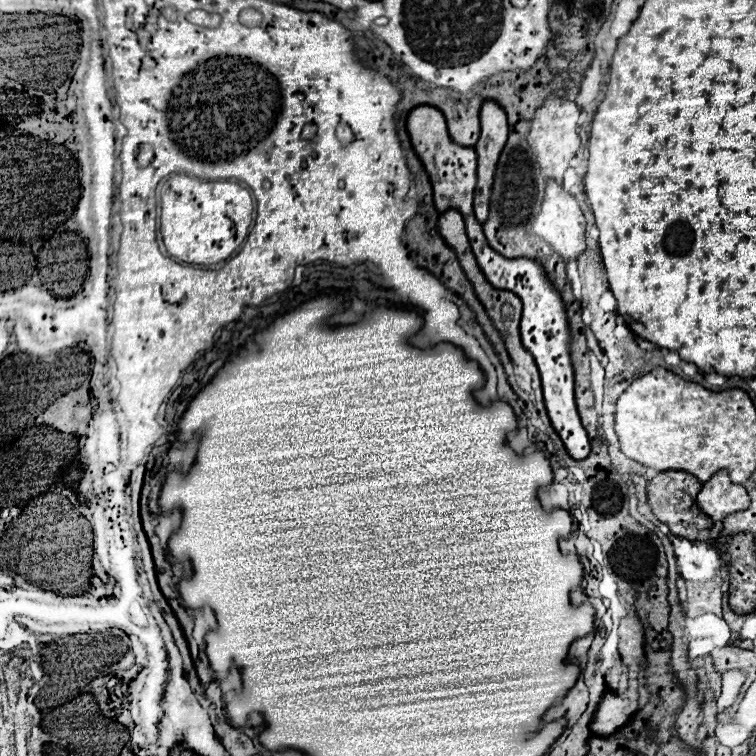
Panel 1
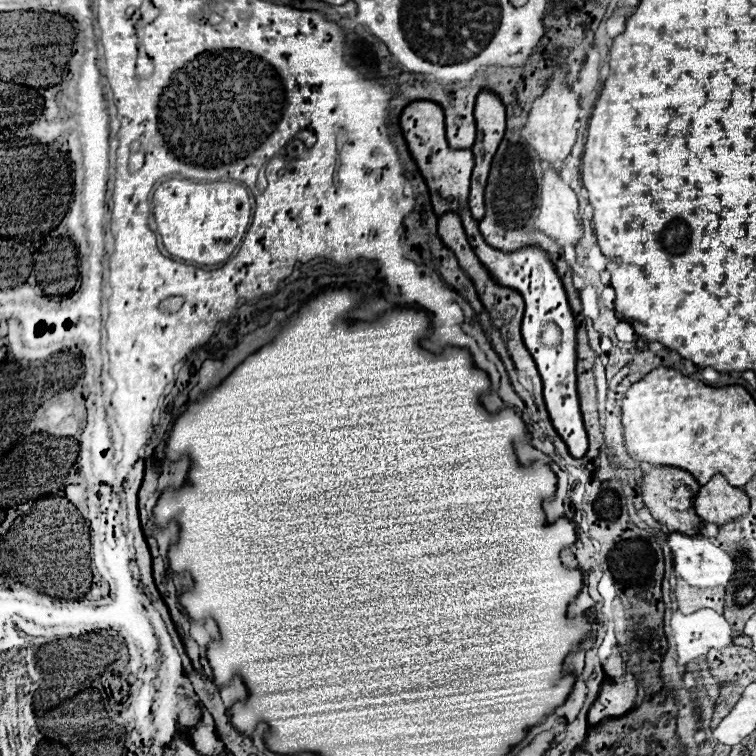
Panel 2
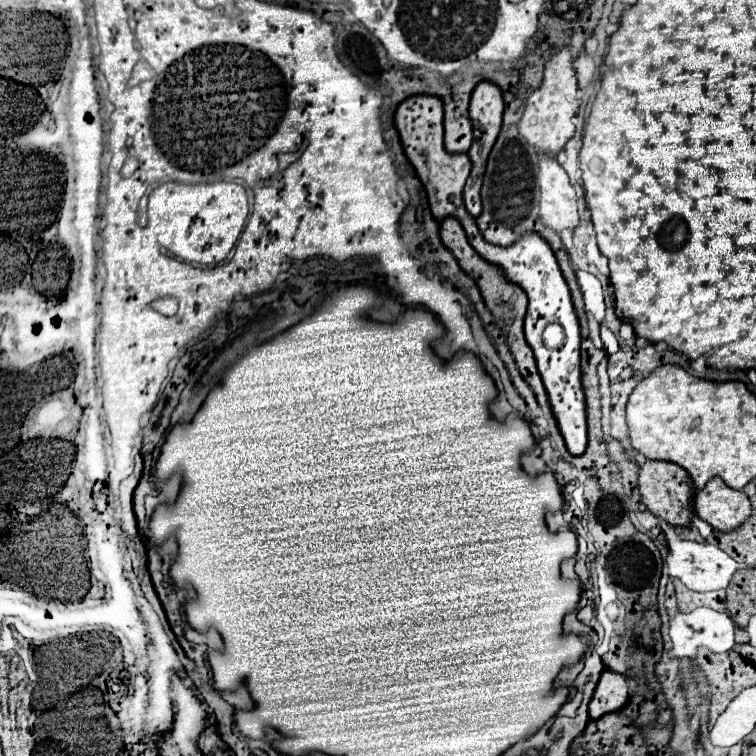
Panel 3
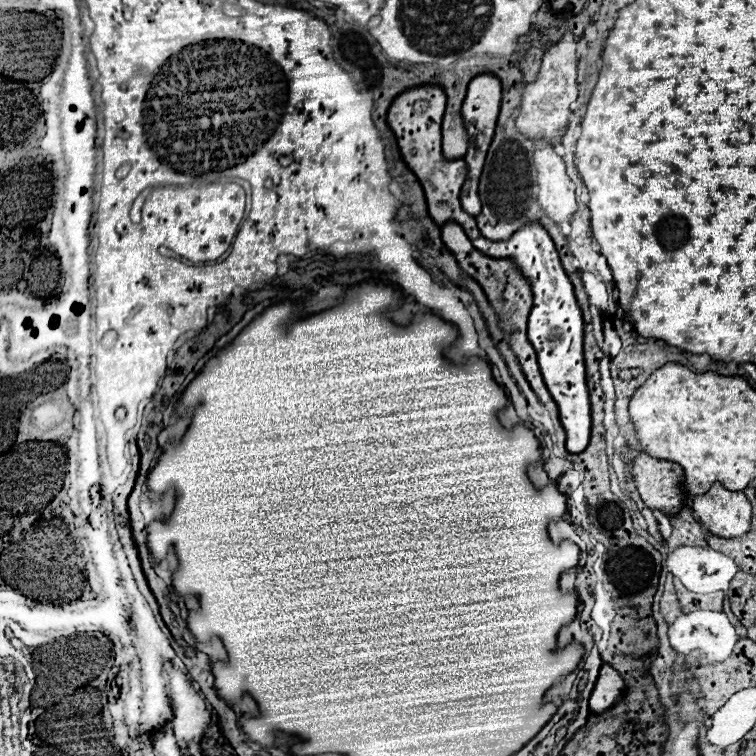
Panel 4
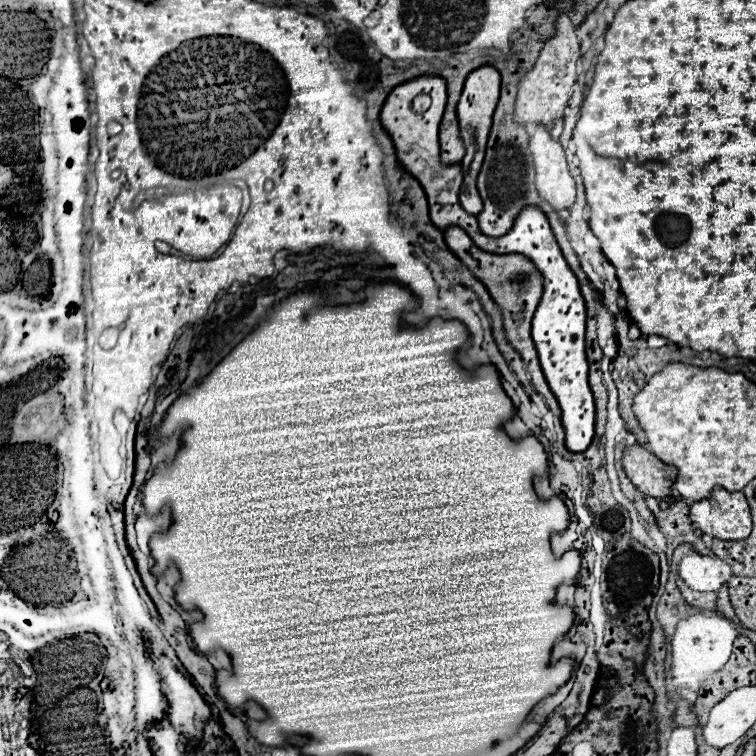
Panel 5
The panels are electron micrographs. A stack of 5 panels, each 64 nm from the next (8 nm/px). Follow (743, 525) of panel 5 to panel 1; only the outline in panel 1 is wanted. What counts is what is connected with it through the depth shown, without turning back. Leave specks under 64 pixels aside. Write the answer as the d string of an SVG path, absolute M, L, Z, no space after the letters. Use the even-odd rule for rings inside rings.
M726 470L716 472L700 490L698 508L704 512L712 522L724 520L726 516L746 510L750 506L750 498L746 490L738 484L732 484Z

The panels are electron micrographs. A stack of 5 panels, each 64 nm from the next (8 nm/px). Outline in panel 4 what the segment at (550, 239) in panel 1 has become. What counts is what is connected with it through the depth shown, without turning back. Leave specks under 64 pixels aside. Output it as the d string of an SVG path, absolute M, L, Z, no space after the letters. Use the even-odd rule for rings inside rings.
M536 140L534 164L538 168L538 200L546 214L556 222L570 222L576 212L574 182L566 174L564 160L556 154L556 148L546 140Z

